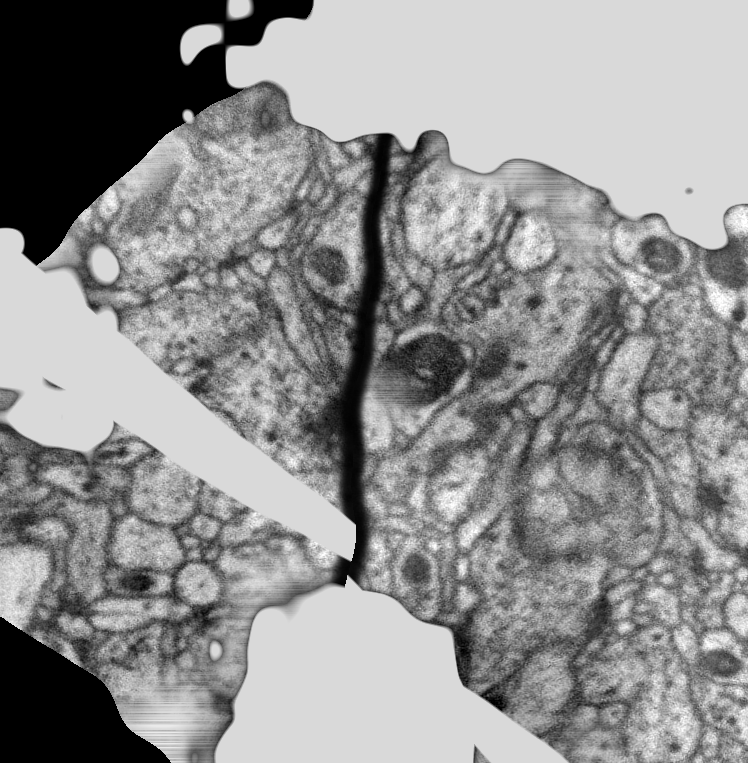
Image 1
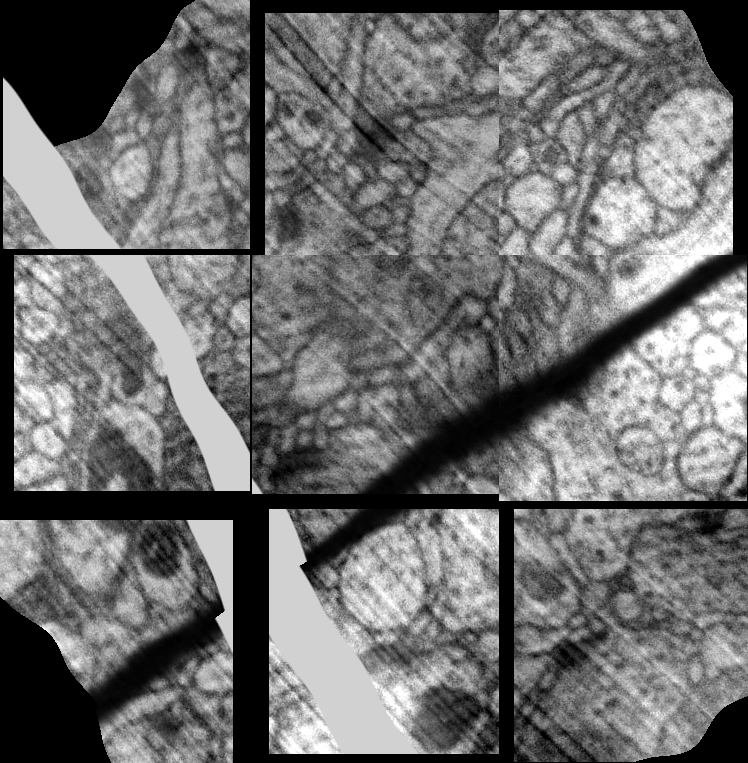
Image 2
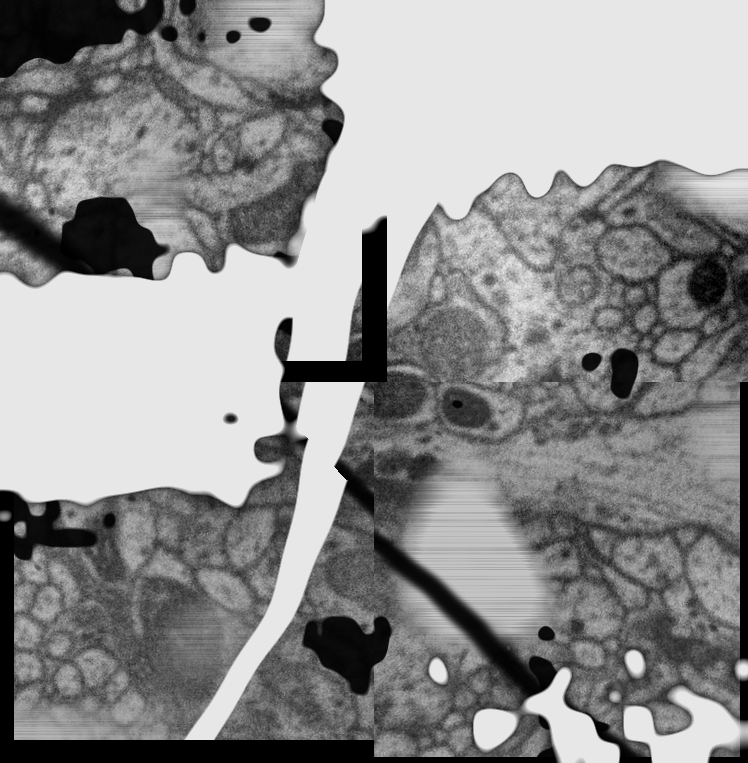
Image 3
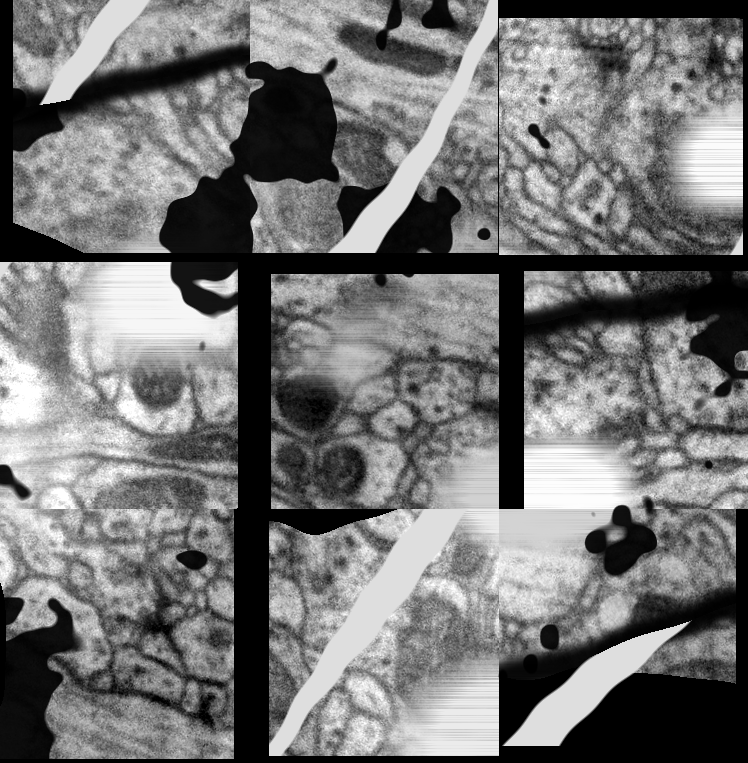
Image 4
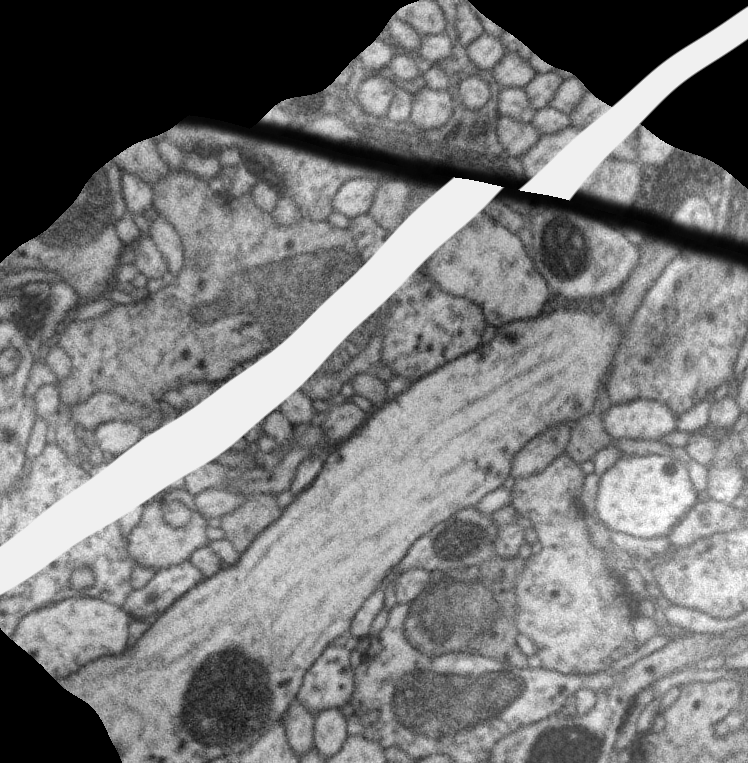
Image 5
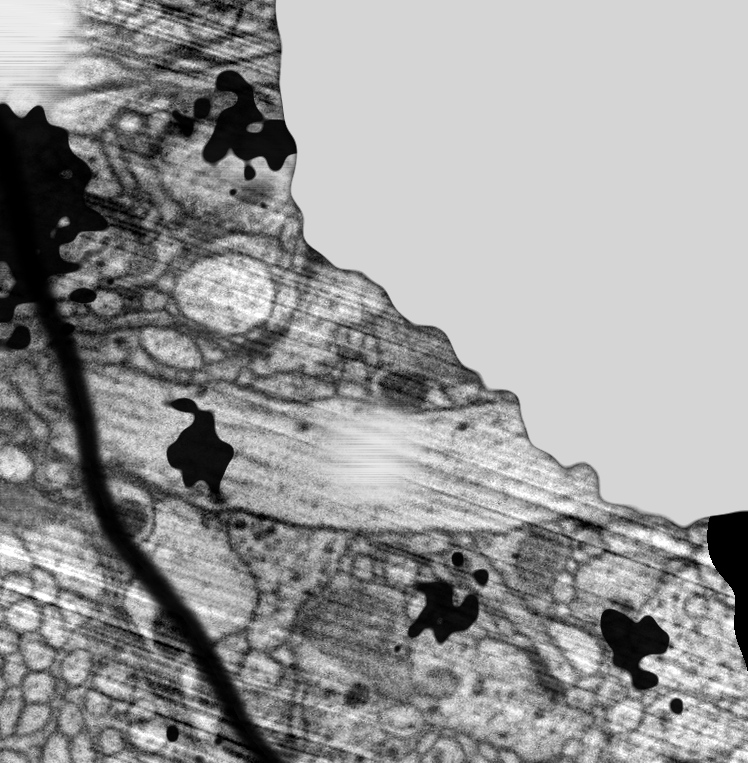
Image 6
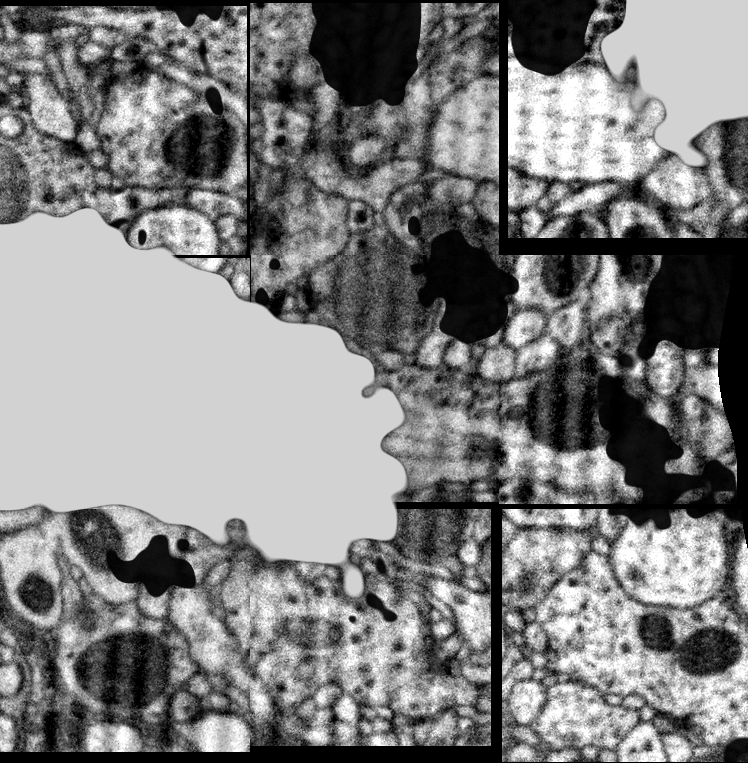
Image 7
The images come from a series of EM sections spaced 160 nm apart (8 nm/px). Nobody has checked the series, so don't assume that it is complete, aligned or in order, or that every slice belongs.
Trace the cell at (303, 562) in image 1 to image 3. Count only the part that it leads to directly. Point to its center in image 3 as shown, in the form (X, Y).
(551, 346)

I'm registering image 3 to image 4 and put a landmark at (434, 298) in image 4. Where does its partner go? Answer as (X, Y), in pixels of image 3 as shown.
(624, 460)

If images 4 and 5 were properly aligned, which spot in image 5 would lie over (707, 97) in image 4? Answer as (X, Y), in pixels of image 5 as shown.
(254, 239)

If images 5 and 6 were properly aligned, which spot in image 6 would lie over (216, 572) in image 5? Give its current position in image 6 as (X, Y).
(594, 527)

